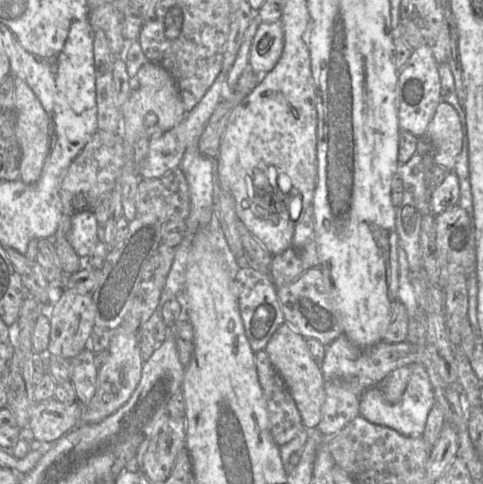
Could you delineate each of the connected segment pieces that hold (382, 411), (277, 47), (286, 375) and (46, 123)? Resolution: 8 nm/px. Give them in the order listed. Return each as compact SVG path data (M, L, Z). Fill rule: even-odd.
M419 364L410 365L411 374L407 387L397 403L389 403L381 386L367 389L360 399L360 414L372 424L385 426L408 437L422 437L428 414L436 404L434 391L425 368Z
M279 21L262 22L254 36L250 55L249 69L257 74L270 72L281 57L284 46L284 32Z
M284 322L271 337L265 351L292 395L301 415L303 426L307 430L317 428L322 418L322 405L325 400L325 379L320 365L309 353L306 339Z
M14 77L16 125L15 135L21 149L19 179L26 184L35 183L42 172L50 147L50 120L39 99L21 78Z

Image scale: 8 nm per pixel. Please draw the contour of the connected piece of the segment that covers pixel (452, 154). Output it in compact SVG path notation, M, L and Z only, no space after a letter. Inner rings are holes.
M441 101L427 127L426 136L434 147L434 163L452 171L461 152L463 133L456 110Z

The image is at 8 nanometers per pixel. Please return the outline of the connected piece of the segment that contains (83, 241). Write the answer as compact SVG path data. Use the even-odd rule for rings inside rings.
M93 210L72 215L67 239L81 259L88 256L98 241L98 223Z

